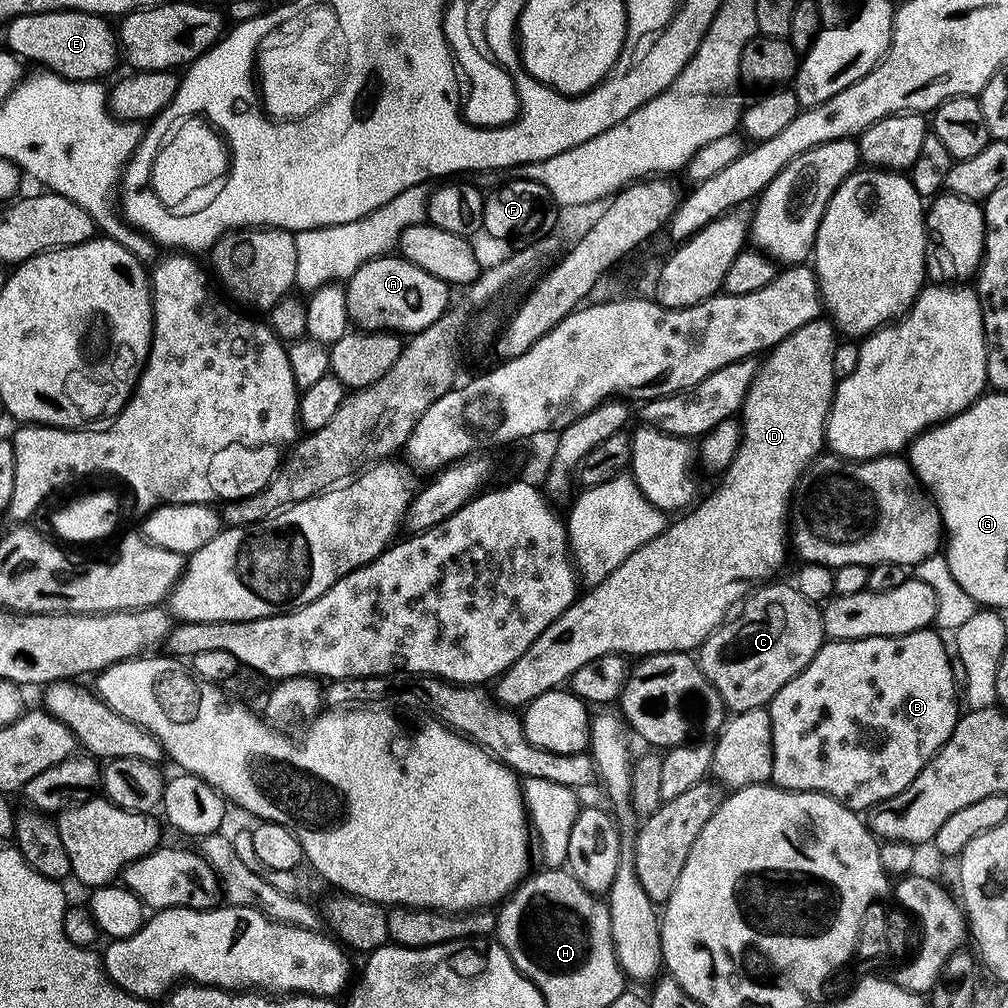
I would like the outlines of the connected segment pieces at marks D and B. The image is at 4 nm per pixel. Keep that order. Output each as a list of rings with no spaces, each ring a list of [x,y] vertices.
[[[817,318],[802,326],[798,330],[794,330],[784,341],[773,348],[770,354],[763,357],[762,363],[757,367],[756,376],[752,380],[750,390],[744,399],[744,407],[742,409],[742,435],[740,437],[740,445],[736,451],[736,456],[730,462],[730,466],[724,469],[720,485],[705,498],[701,499],[695,506],[689,507],[683,514],[677,515],[676,520],[665,527],[662,534],[658,534],[654,538],[650,538],[650,542],[646,542],[642,546],[638,546],[638,550],[634,550],[634,554],[630,554],[630,558],[626,558],[626,562],[622,562],[622,566],[618,566],[618,570],[614,570],[606,578],[602,578],[602,582],[591,585],[587,589],[588,593],[577,595],[574,603],[568,609],[555,619],[531,643],[531,646],[523,652],[521,658],[515,660],[514,663],[503,673],[497,677],[492,689],[493,697],[497,703],[503,704],[504,707],[522,708],[530,701],[538,697],[542,693],[551,692],[568,682],[579,667],[585,666],[588,662],[592,662],[602,655],[614,655],[619,653],[625,658],[643,658],[653,656],[655,652],[687,652],[699,649],[704,639],[719,628],[724,623],[726,617],[745,599],[744,584],[748,584],[751,580],[760,580],[756,582],[768,582],[773,579],[772,576],[784,564],[788,552],[790,556],[790,501],[792,493],[796,490],[796,483],[800,481],[800,476],[807,470],[809,464],[821,455],[826,448],[826,437],[824,428],[828,425],[828,411],[832,409],[832,395],[836,393],[836,385],[838,377],[834,366],[832,365],[832,355],[838,343],[838,333],[831,320],[827,318]]]
[[[926,627],[905,636],[824,643],[810,666],[786,682],[768,703],[773,728],[771,783],[791,792],[827,792],[853,810],[879,806],[906,790],[950,738],[962,715],[956,705],[958,676],[952,673],[954,660],[943,638],[939,631]]]

